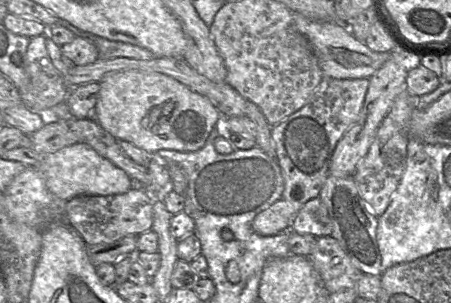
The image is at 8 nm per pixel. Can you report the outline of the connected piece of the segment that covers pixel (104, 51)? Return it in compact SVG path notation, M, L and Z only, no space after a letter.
M57 17L56 26L67 27L75 36L79 36L91 41L98 50L98 59L109 60L115 58L129 58L136 60L151 60L155 58L154 54L142 47L135 46L128 43L111 41L96 35L93 35L89 32L84 32L74 27L67 21Z

